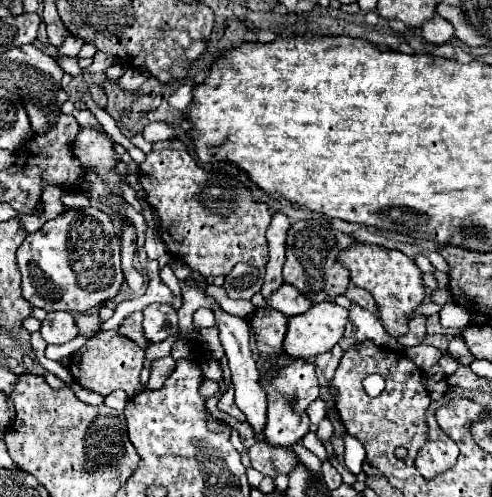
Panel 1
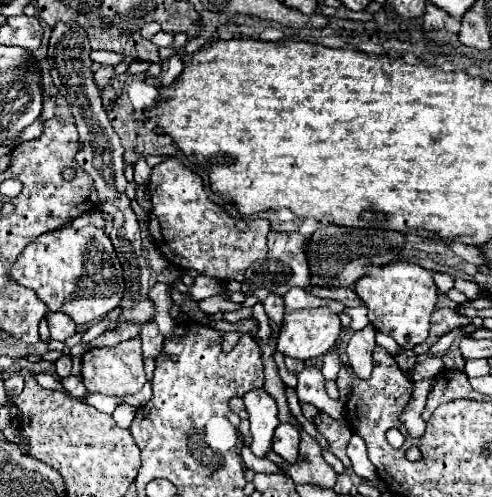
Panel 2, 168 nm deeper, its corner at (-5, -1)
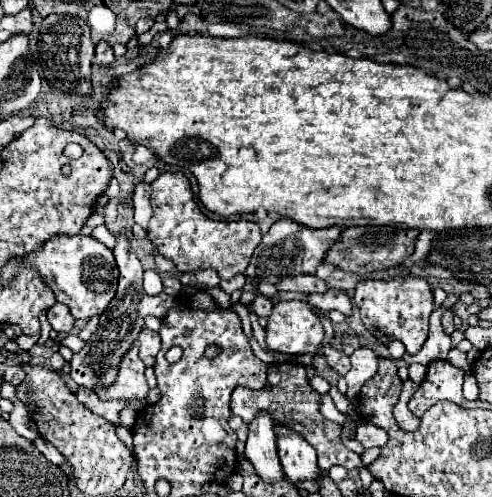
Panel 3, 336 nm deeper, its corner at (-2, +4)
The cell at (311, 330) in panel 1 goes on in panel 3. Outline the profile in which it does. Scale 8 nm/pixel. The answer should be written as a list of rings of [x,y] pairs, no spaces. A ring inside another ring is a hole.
[[[304,301],[278,303],[266,325],[268,349],[288,355],[314,355],[324,339],[320,315]]]

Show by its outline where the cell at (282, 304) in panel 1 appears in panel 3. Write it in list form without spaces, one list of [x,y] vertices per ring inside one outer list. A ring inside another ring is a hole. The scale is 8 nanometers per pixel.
[[[330,289],[326,293],[308,293],[306,297],[308,297],[308,303],[312,303],[322,313],[328,313],[332,309],[338,309],[346,317],[352,315],[352,303],[350,303],[348,295],[342,293],[342,291],[338,291],[338,289]]]

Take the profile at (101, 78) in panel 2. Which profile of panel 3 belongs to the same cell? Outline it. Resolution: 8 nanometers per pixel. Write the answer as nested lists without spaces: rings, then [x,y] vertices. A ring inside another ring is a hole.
[[[98,43],[98,45],[96,45],[94,61],[96,61],[96,65],[100,65],[100,67],[110,67],[110,65],[112,65],[112,61],[114,61],[112,47],[110,47],[108,43]]]

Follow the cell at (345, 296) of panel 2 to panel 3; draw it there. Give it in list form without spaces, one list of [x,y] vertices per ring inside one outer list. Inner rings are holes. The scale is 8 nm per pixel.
[[[306,275],[306,277],[290,277],[284,279],[284,283],[278,283],[280,291],[300,291],[300,293],[320,293],[320,291],[328,291],[328,283],[318,279],[316,275]]]

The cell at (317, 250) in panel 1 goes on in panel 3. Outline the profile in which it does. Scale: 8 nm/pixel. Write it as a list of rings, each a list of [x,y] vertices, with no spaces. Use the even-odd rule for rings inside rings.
[[[346,227],[340,233],[340,239],[336,239],[328,249],[324,263],[334,265],[336,269],[346,273],[368,277],[374,271],[404,263],[414,251],[414,241],[418,233],[420,231],[416,229],[394,229],[394,227]]]

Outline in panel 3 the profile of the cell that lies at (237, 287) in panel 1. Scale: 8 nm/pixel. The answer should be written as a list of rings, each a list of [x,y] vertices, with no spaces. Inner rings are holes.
[[[278,219],[270,231],[262,237],[262,243],[256,247],[250,265],[246,269],[246,277],[254,283],[272,283],[278,285],[286,277],[294,275],[314,275],[316,267],[322,263],[324,253],[328,251],[330,243],[334,243],[340,235],[340,227],[326,227],[326,229],[312,229],[306,225],[300,225],[292,219]]]

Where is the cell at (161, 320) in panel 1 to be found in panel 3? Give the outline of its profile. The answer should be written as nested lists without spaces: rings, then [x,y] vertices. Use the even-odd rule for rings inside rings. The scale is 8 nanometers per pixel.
[[[144,327],[138,335],[138,345],[140,345],[140,359],[148,367],[152,367],[158,351],[160,351],[160,335],[156,331],[150,331]]]

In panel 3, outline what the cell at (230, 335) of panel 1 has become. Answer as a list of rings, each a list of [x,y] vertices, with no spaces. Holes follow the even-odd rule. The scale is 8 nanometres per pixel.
[[[258,411],[256,419],[250,423],[250,433],[246,441],[246,457],[264,481],[278,481],[284,477],[280,459],[276,453],[274,419],[272,415],[268,415],[268,411]]]

